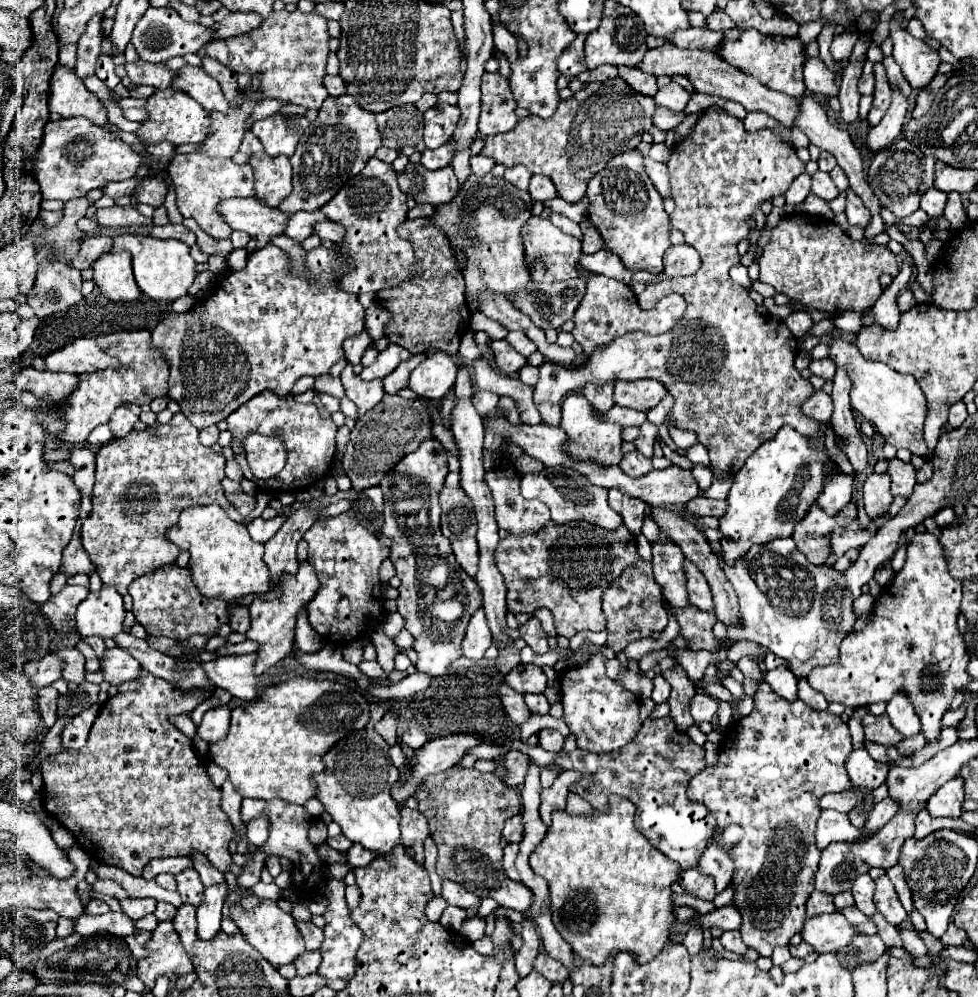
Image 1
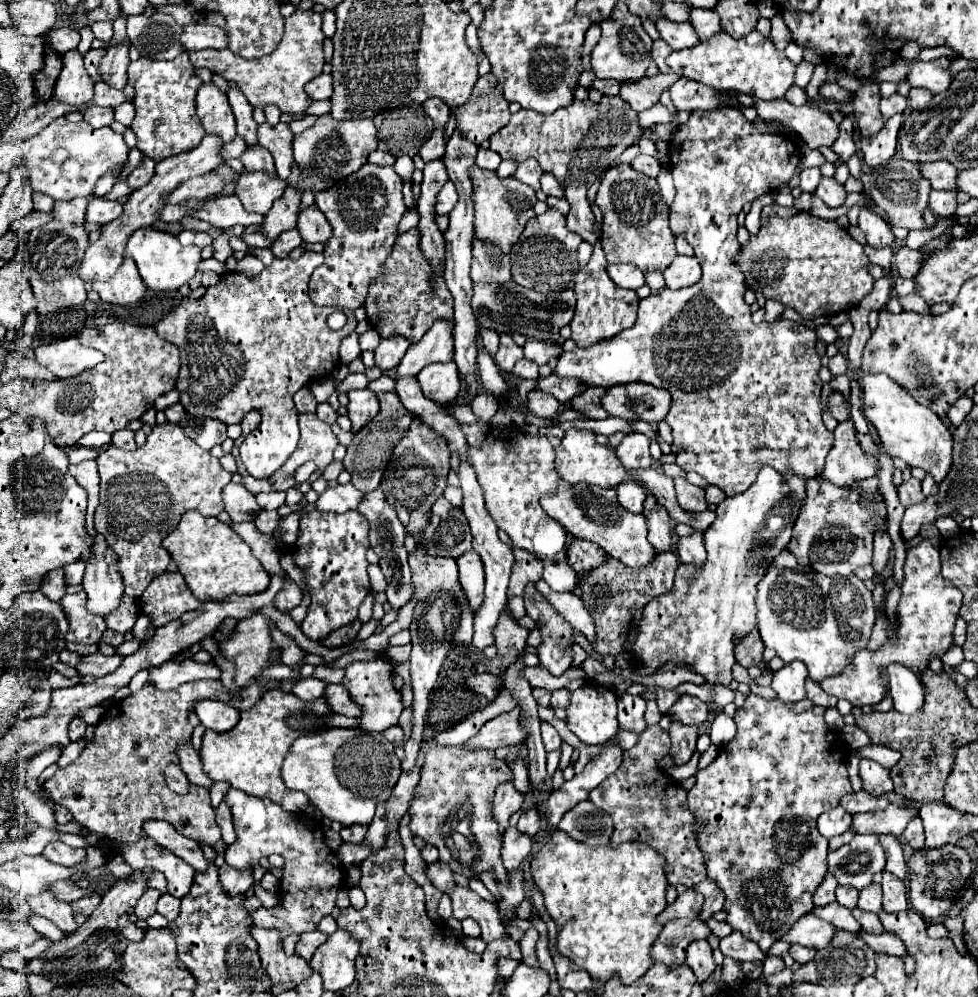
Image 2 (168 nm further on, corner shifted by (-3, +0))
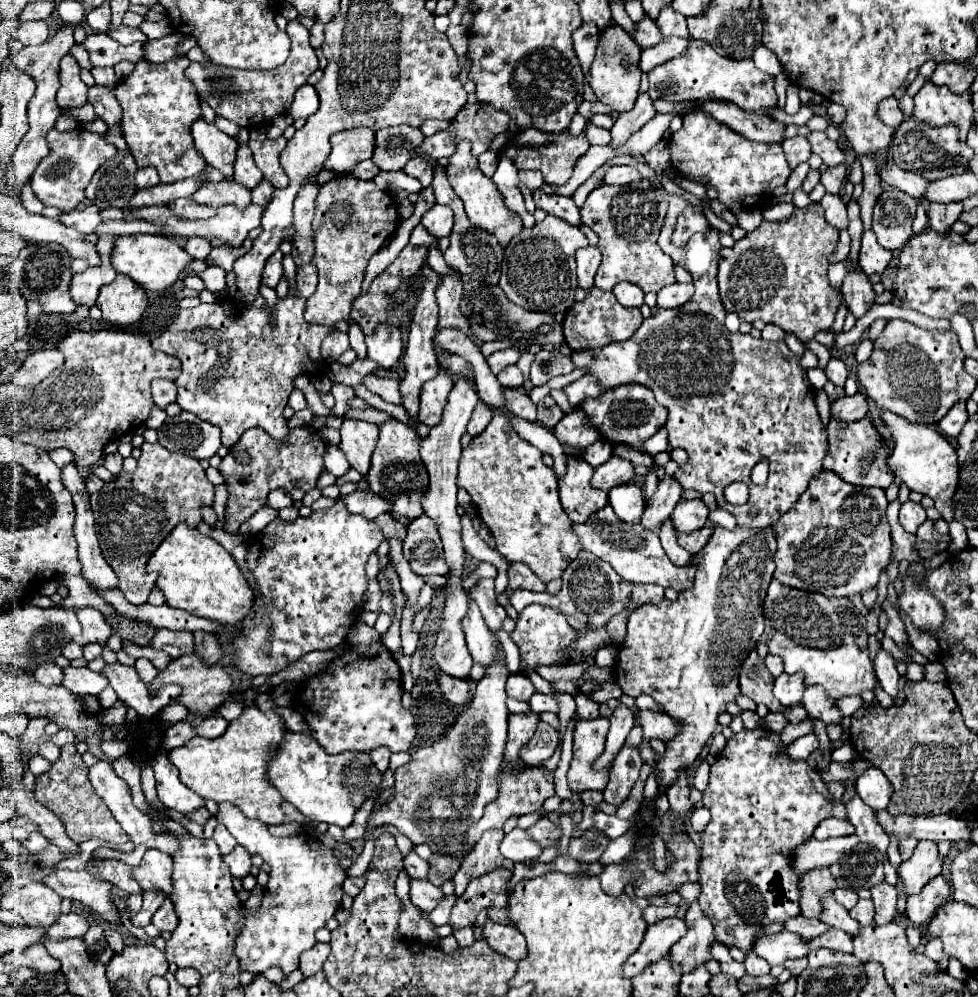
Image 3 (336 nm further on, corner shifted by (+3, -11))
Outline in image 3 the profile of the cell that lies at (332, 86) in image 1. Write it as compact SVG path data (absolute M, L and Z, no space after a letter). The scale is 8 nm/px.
M304 84L298 88L296 92L296 98L292 102L292 108L290 108L290 116L294 120L298 118L308 118L312 116L314 112L318 110L318 94L316 94L316 88L310 86L310 84Z

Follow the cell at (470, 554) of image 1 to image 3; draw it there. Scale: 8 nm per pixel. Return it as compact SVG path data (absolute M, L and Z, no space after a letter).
M468 594L468 614L464 616L462 630L466 634L466 644L468 644L468 650L474 658L474 662L480 662L482 666L490 666L492 660L496 658L494 636L486 628L484 618L470 594Z

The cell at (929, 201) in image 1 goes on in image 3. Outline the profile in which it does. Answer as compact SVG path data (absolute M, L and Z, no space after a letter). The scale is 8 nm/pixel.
M932 202L928 206L928 224L936 232L948 232L952 224L958 220L962 214L962 204L952 202L952 204L936 204Z

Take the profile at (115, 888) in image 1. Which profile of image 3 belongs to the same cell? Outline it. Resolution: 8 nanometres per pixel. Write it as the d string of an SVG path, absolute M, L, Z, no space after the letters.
M30 882L20 890L16 910L28 926L48 930L48 926L60 916L60 900L62 898L42 882Z

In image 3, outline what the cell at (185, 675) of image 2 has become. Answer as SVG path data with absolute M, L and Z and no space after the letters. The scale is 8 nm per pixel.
M110 664L104 670L104 676L110 680L110 686L116 690L118 698L132 706L142 722L152 720L162 706L168 706L180 696L180 686L162 686L160 690L152 690L150 684L142 682L134 666Z

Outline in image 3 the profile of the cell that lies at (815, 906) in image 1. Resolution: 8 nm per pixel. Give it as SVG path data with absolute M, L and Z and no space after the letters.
M822 866L822 868L810 870L808 874L804 874L802 882L800 882L800 890L802 890L802 894L800 894L802 914L806 918L818 918L820 910L822 910L824 894L836 890L836 882L830 874L830 868Z

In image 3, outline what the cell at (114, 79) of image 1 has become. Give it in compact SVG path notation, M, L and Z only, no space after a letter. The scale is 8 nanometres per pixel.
M92 34L84 42L84 48L90 52L92 66L114 66L120 60L130 60L136 64L144 60L144 46L146 42L122 46L106 34Z

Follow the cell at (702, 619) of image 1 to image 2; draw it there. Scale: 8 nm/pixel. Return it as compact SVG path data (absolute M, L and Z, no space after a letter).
M762 467L756 483L748 491L734 497L726 497L718 505L716 521L704 533L704 545L708 553L704 565L680 565L676 569L674 587L668 593L662 593L652 599L642 611L638 635L632 643L632 653L636 655L636 661L644 663L642 667L636 667L640 675L652 675L666 663L684 663L692 667L694 673L702 675L704 683L708 685L730 685L732 665L736 663L736 639L748 635L758 623L754 605L756 585L766 575L766 569L770 567L772 559L788 545L792 537L794 519L798 517L802 505L802 495L806 495L804 479L792 473L782 475L772 467Z

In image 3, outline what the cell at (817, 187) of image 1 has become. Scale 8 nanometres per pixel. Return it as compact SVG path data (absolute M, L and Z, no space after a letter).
M826 194L822 200L820 200L820 206L824 208L824 216L826 216L826 222L836 226L838 230L846 228L848 226L848 216L846 216L846 206L842 204L840 196L834 196L834 194Z

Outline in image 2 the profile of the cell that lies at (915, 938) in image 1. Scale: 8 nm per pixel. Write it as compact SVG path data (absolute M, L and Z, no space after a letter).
M858 931L858 935L866 941L866 945L870 949L874 949L876 953L888 953L888 955L898 955L902 957L904 955L904 947L902 947L902 941L896 937L896 935L890 935L890 933L882 933L882 935L872 935L872 933L866 933L866 931Z

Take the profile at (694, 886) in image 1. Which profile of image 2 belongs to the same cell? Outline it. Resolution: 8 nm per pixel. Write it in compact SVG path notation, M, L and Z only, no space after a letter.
M688 889L686 893L678 895L678 899L658 915L658 923L666 925L672 919L684 919L684 917L694 919L700 909L702 909L702 895L698 895L698 891L694 889Z

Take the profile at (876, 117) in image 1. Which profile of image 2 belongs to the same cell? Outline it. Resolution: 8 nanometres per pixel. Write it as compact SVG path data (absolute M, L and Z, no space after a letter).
M894 93L892 97L886 97L880 101L880 111L884 117L892 117L896 113L904 113L906 105L908 105L908 99L902 97L900 93Z

